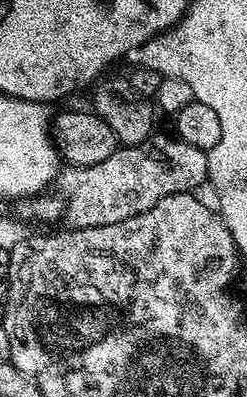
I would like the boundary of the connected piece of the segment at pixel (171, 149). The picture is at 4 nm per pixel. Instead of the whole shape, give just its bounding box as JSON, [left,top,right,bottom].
[56,135,208,229]

